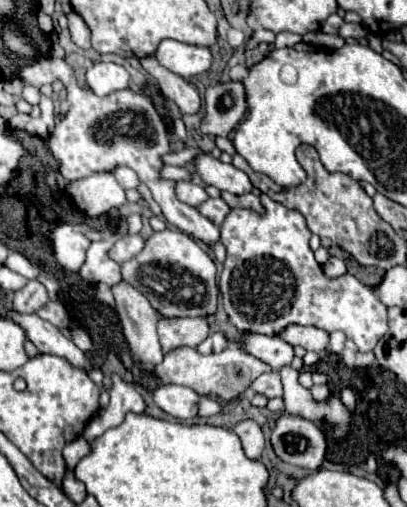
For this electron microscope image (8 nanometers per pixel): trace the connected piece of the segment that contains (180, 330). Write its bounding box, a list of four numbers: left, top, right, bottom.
[159,315,209,351]

